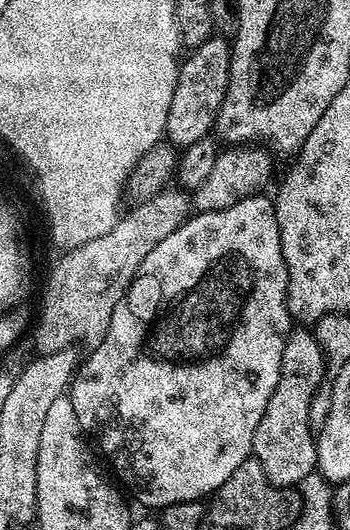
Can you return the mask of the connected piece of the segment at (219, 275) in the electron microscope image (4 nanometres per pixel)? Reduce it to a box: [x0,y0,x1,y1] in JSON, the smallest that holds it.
[70,193,290,509]

